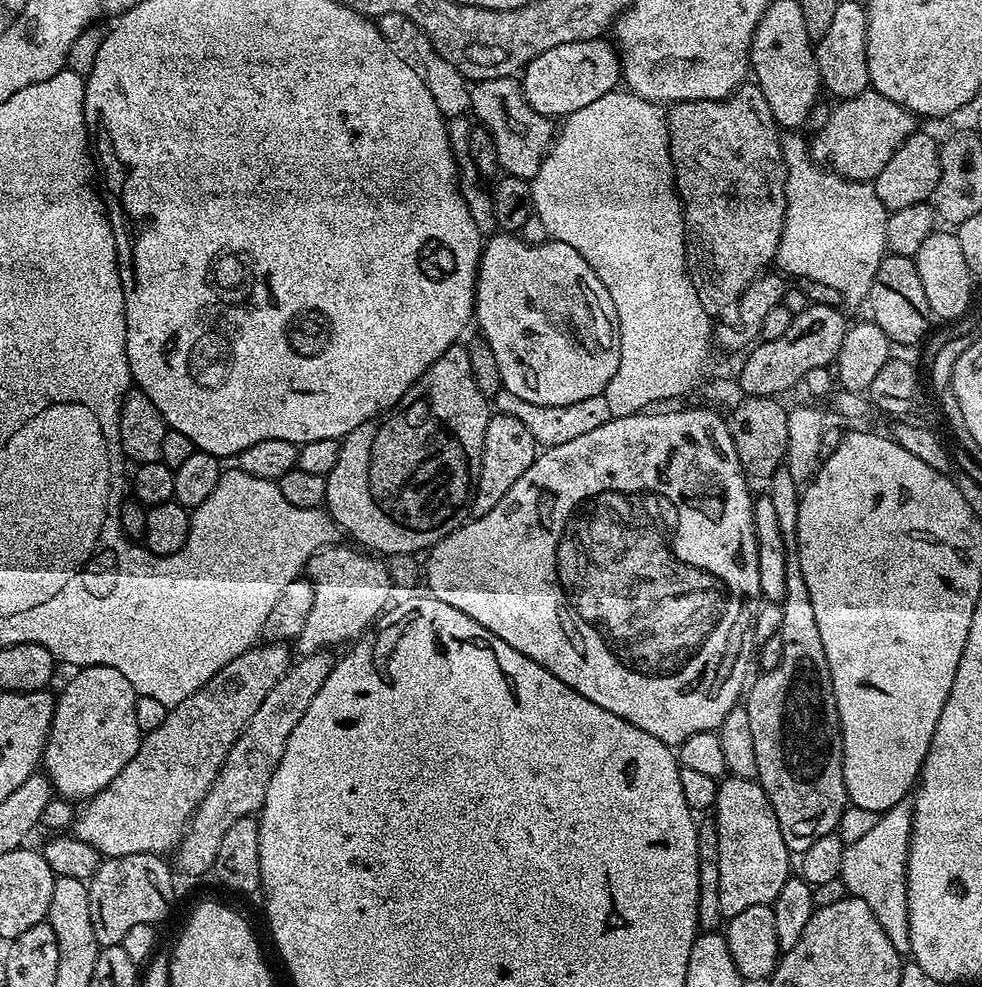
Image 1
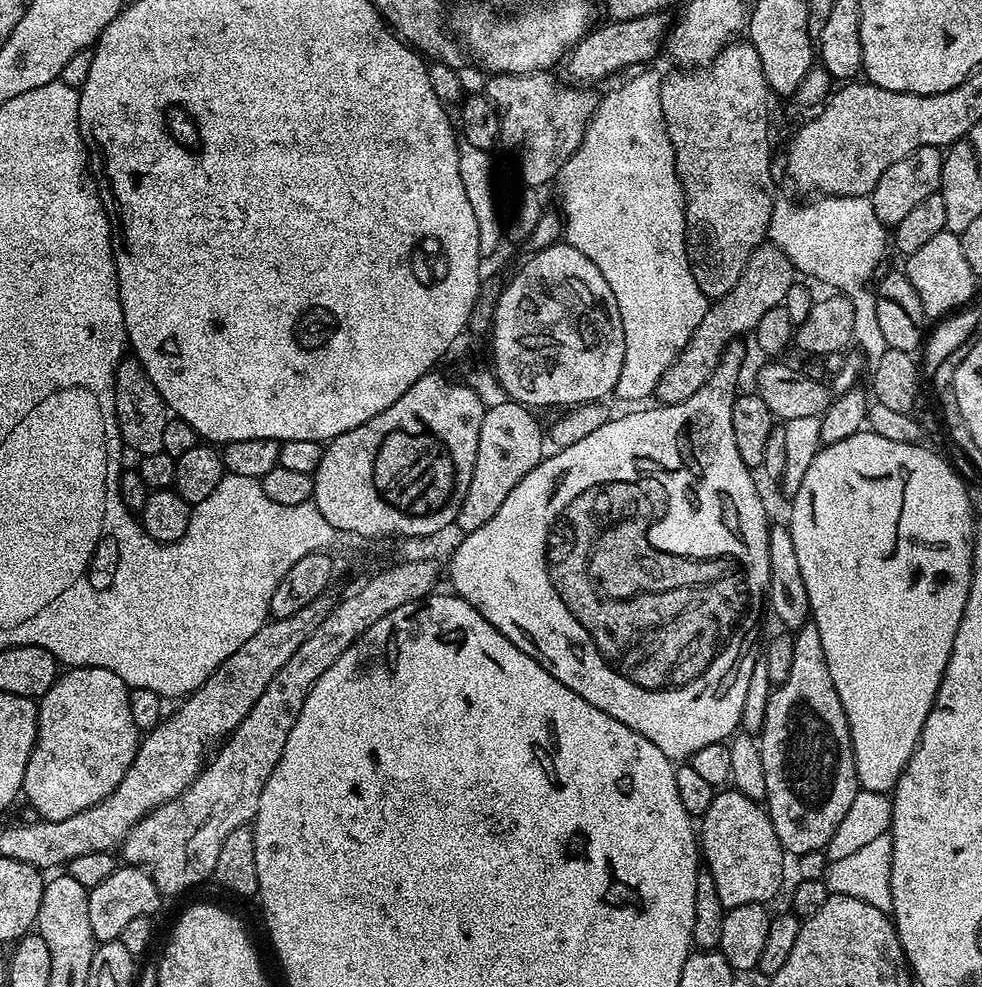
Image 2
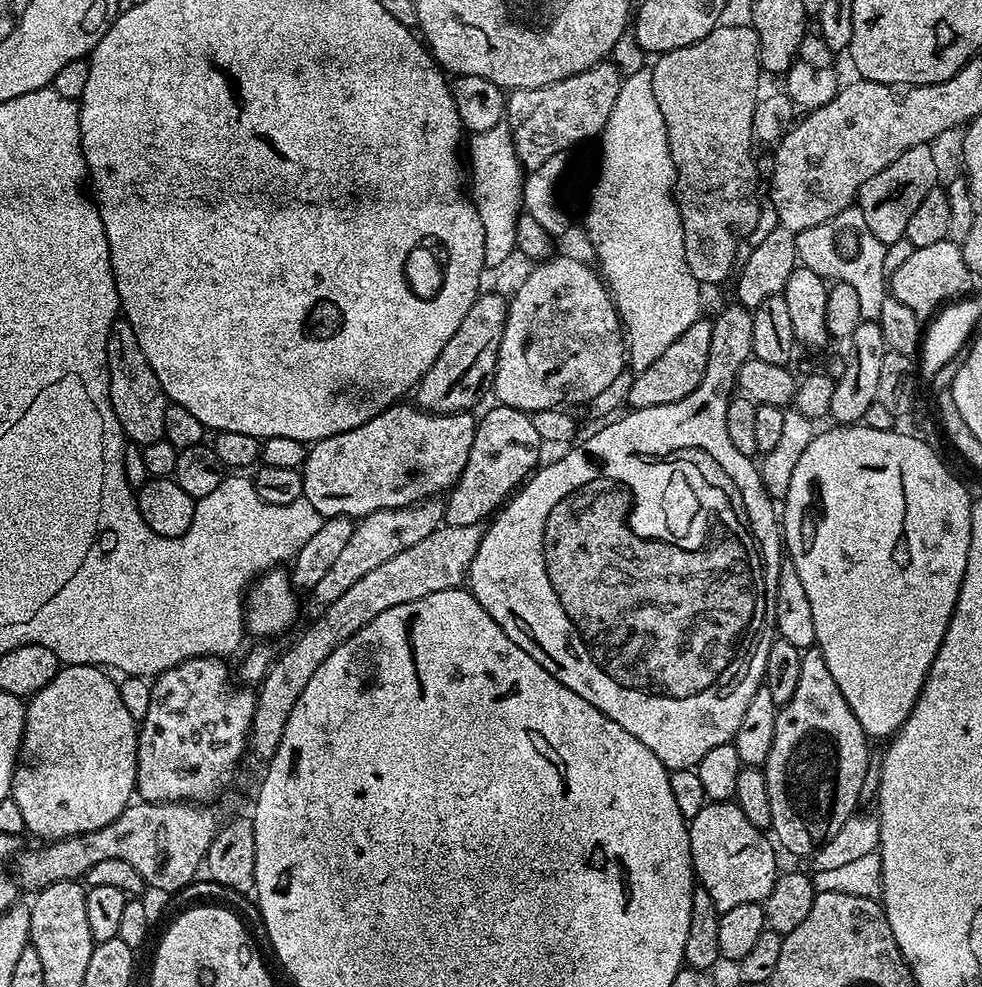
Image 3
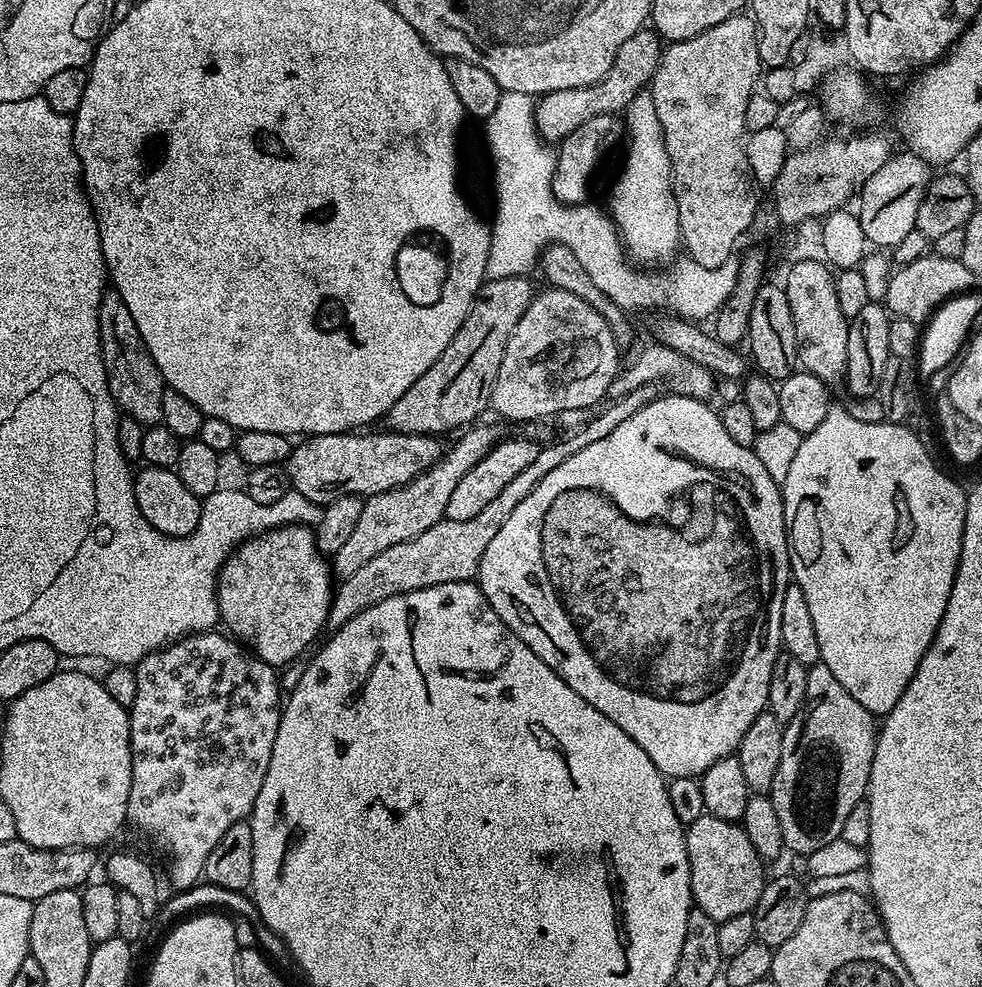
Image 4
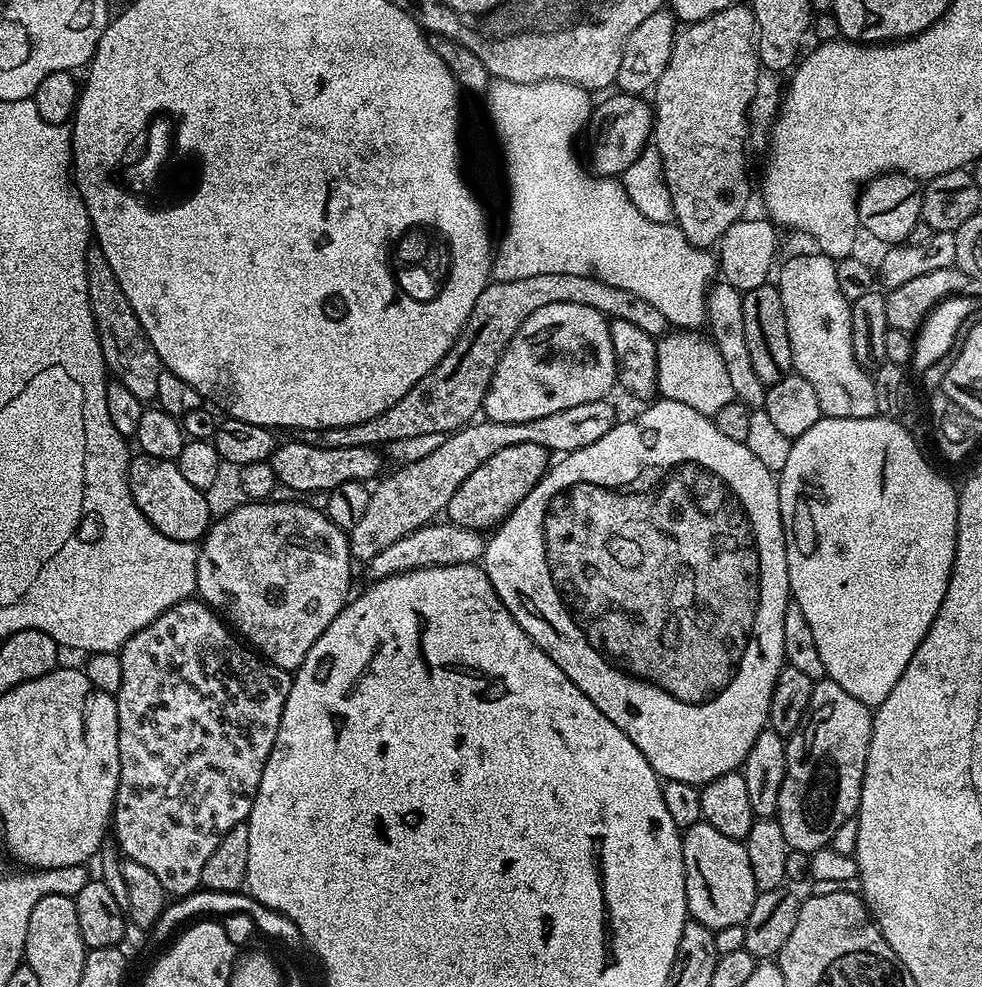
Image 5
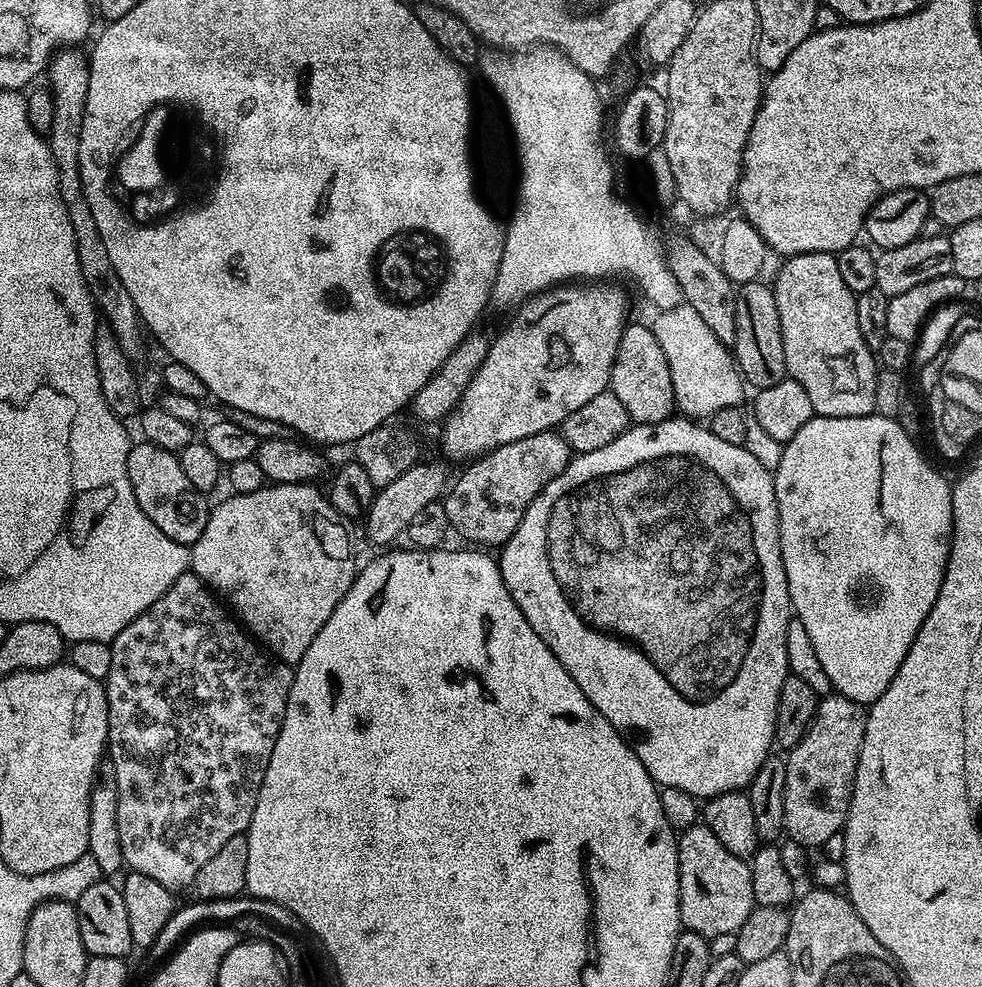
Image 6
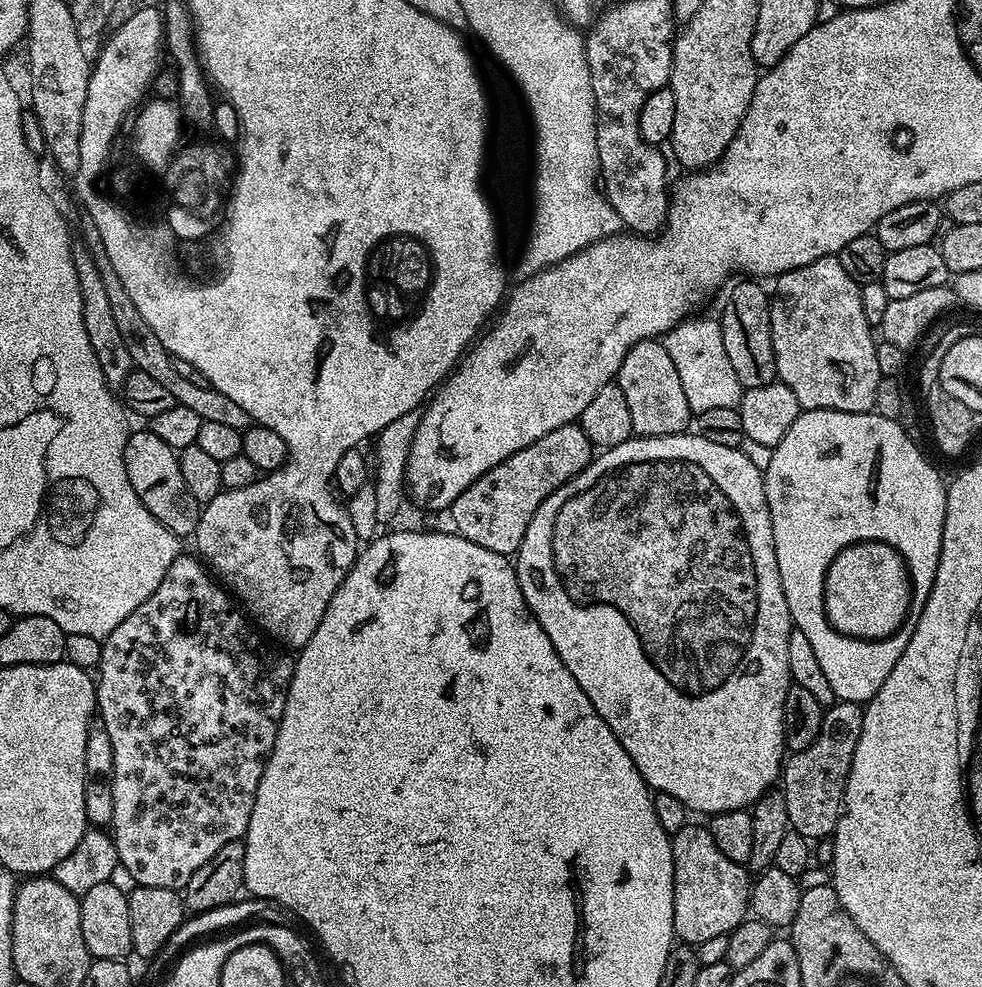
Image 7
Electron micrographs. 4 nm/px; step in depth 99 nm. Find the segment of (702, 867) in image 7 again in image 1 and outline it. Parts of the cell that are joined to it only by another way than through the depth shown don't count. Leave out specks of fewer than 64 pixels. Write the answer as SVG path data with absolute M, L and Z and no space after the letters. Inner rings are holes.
M729 775L721 779L719 785L714 809L718 834L718 906L722 906L725 918L730 918L734 914L742 914L742 910L750 906L771 904L778 898L782 886L790 875L788 869L790 853L776 821L774 806L770 806L766 790L760 785L759 779L747 780Z

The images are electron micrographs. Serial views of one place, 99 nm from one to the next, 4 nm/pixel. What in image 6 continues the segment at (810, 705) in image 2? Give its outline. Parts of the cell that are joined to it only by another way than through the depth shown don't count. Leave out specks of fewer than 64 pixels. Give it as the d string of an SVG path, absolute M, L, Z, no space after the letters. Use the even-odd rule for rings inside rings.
M829 694L817 703L816 713L798 746L786 756L786 794L784 795L784 830L787 839L804 848L819 849L835 832L841 831L852 801L852 787L866 730L865 705L839 694Z

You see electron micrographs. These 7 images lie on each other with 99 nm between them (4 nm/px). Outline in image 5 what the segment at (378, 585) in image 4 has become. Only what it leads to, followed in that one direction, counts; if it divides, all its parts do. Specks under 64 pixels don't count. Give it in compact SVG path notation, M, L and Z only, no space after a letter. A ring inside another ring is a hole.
M433 522L424 528L406 534L406 538L398 538L398 542L386 546L372 560L367 561L368 580L375 582L397 576L403 572L413 572L419 568L437 568L438 566L454 566L455 564L474 564L483 557L485 537L477 529L463 528L451 522Z

